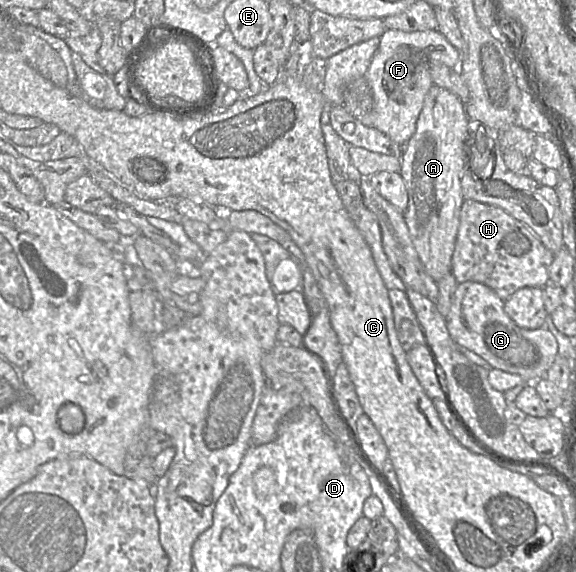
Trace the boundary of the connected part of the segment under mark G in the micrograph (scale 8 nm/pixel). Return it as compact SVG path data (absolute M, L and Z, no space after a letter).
M467 281L457 285L446 326L459 346L473 351L492 368L517 374L524 381L546 379L558 354L557 340L549 330L528 330L516 325L505 313L504 301L490 287L479 282Z

